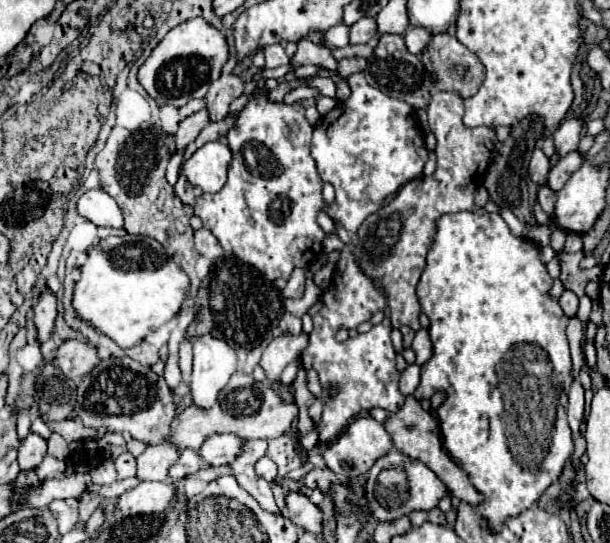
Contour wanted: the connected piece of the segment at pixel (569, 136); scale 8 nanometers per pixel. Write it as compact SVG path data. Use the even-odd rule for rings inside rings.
M567 118L561 122L559 130L553 134L555 140L555 154L551 156L551 166L557 162L557 158L563 158L569 152L577 150L577 144L581 140L581 120Z

